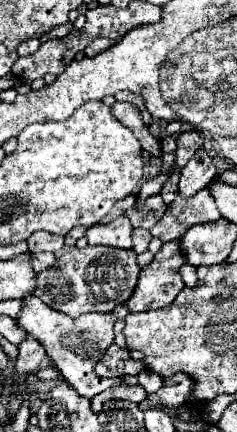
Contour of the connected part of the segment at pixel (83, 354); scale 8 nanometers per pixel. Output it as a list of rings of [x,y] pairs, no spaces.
[[[36,295],[22,299],[20,313],[16,315],[18,327],[24,329],[28,335],[36,337],[44,345],[48,357],[56,363],[62,377],[86,399],[92,399],[94,395],[98,395],[98,393],[102,393],[114,385],[126,385],[124,381],[118,381],[118,379],[98,377],[94,371],[98,359],[102,359],[104,351],[114,343],[114,331],[112,329],[114,329],[116,321],[118,319],[112,311],[108,311],[108,313],[86,313],[86,315],[72,319],[60,311],[50,309]]]

